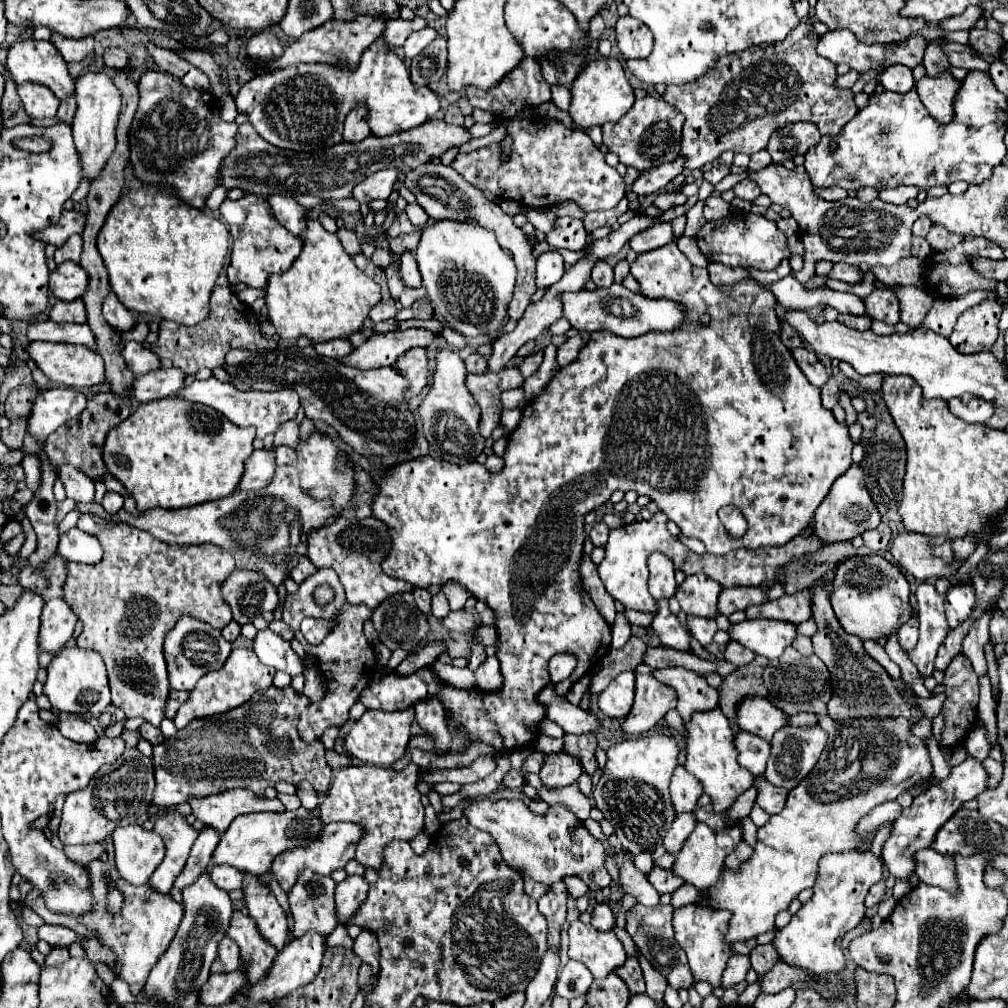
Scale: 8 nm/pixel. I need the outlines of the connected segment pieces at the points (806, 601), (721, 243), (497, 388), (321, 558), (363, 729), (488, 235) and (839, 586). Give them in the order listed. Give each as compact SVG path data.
M803 589L795 595L783 595L777 601L767 601L761 605L751 605L745 611L747 619L777 619L787 623L801 623L811 617L811 591Z
M729 213L719 221L709 221L697 233L697 245L707 261L723 263L727 267L753 267L759 271L775 269L785 257L789 257L787 237L777 229L775 221L757 213Z
M507 367L499 373L487 371L483 375L473 375L473 373L467 375L467 387L475 395L477 403L481 405L481 425L479 425L479 429L481 429L481 435L485 439L491 437L493 429L501 421L501 411L503 411L501 393L509 391L509 389L517 389L521 385L521 381L523 379L521 379L517 367L513 367L513 373Z
M343 517L335 519L335 523L321 527L319 531L315 531L315 535L311 535L307 557L317 569L333 569L339 575L349 603L367 605L369 609L375 609L379 607L379 603L383 603L383 599L413 589L411 583L393 579L385 575L385 571L381 569L381 563L387 559L389 549L391 549L391 535L383 521L375 517L369 519Z
M411 707L403 711L393 711L393 713L365 711L361 719L355 721L349 735L345 737L345 751L363 763L371 763L377 767L391 767L391 763L395 763L405 755L405 747L411 739L413 721L415 721L415 711Z
M437 221L423 227L415 259L433 311L443 323L465 337L491 335L503 327L517 281L517 267L499 247L493 231L471 221Z
M857 555L855 559L847 559L847 563L841 563L837 567L833 579L831 605L841 627L861 639L889 637L911 619L909 583L905 575L887 559L877 555Z

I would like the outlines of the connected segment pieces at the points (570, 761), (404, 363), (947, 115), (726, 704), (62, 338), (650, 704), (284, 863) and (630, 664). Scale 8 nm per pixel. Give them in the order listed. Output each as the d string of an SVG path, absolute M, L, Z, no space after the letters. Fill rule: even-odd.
M561 751L561 753L547 753L539 777L547 787L563 787L575 783L581 773L583 773L581 761Z
M413 347L397 359L393 365L405 379L411 381L411 387L407 391L407 399L413 395L419 395L423 387L429 385L429 363L427 363L427 349L425 347Z
M945 71L937 77L923 75L917 81L915 89L917 89L923 105L931 113L931 117L937 119L939 123L949 123L953 117L953 99L959 91L959 85L961 85L961 81L955 79L951 75L951 71Z
M755 657L751 663L737 667L731 675L723 677L719 691L719 709L723 711L723 715L729 719L733 735L737 735L741 729L737 725L737 705L751 695L759 695L759 697L767 697L767 689L763 687L763 669L767 665L769 659L763 657Z
M51 319L47 321L37 321L29 325L27 337L31 341L53 341L53 343L71 343L71 345L85 345L97 351L95 335L91 333L89 325L75 325L75 323L55 323Z
M637 675L635 703L623 719L621 731L627 735L641 735L653 729L675 703L677 693L673 687L659 683L653 675Z
M337 821L337 823L327 823L325 825L325 831L323 831L323 839L319 839L319 841L315 841L315 843L311 843L311 845L307 845L307 847L297 847L297 849L291 849L291 851L285 851L285 853L281 853L273 863L271 863L271 869L269 869L269 872L264 874L263 876L259 876L259 881L264 882L264 876L271 876L275 877L277 879L277 883L281 885L281 889L283 891L289 891L293 885L295 885L295 881L297 881L297 877L299 877L299 873L301 871L305 871L305 869L309 869L309 871L313 871L313 873L319 873L319 875L331 875L333 871L337 871L337 869L343 869L351 859L353 859L353 855L355 855L355 843L359 843L359 835L361 835L363 831L359 831L359 825L355 825L355 823L343 823L343 821Z
M635 635L625 643L623 649L609 649L607 655L601 659L603 669L593 675L589 693L599 695L611 683L611 679L615 679L621 671L633 671L643 661L645 649L647 649L645 641Z

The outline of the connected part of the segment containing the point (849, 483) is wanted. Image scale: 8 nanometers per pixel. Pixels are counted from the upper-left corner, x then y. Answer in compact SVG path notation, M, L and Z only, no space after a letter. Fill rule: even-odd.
M851 465L831 487L823 503L817 507L815 519L813 519L813 529L819 539L825 543L835 543L835 541L851 541L853 537L861 535L863 531L875 529L881 521L879 509L875 507L867 487L865 487L865 473L861 465Z

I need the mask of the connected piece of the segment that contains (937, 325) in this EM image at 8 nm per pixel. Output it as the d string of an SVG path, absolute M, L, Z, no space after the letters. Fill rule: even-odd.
M971 291L967 295L961 295L959 299L937 299L933 307L929 309L925 323L921 325L927 329L933 329L935 333L949 337L959 315L985 299L995 299L995 293L993 291Z

